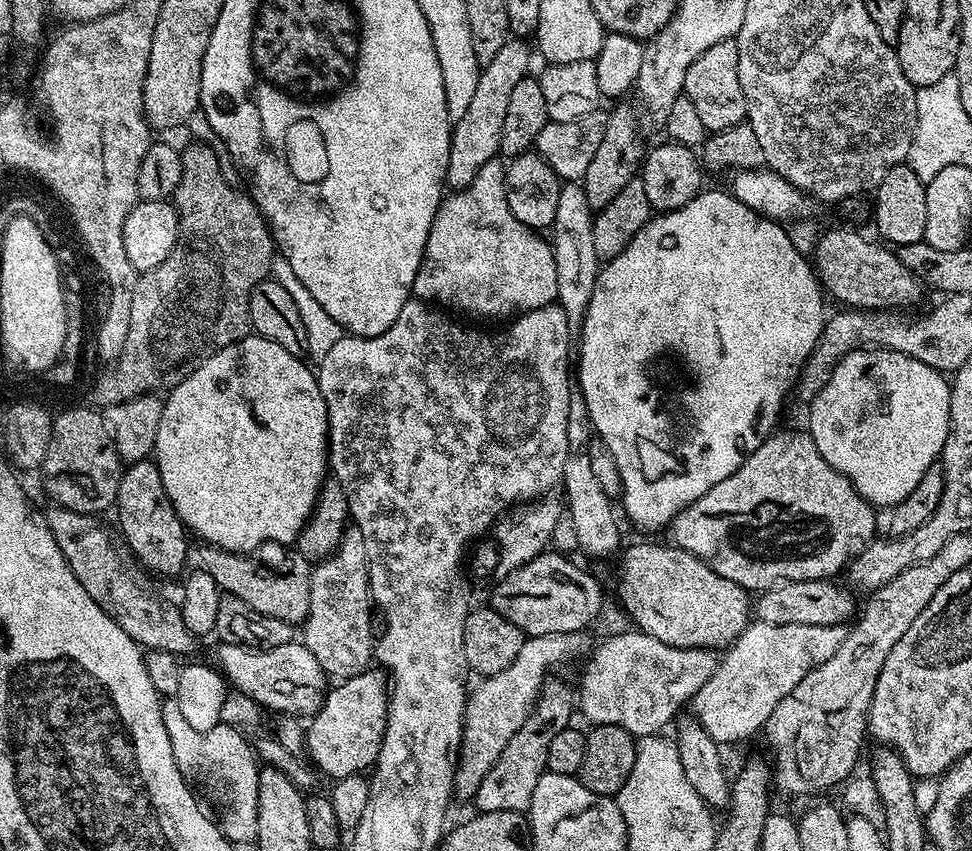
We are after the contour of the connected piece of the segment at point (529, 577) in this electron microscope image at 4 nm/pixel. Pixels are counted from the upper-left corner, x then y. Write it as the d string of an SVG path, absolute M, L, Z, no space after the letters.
M545 550L495 582L490 606L502 618L506 618L525 637L542 634L566 634L582 632L596 620L604 604L604 592L600 584L584 568L572 560L559 556L553 550Z

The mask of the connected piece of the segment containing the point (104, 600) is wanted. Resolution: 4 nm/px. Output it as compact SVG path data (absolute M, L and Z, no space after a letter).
M59 506L49 507L49 512L43 513L44 521L48 523L50 534L54 534L54 542L58 542L58 550L62 550L62 558L74 570L74 578L82 582L82 587L98 606L141 649L153 652L173 652L176 657L183 657L194 644L194 637L190 630L186 630L186 622L182 622L182 614L175 603L167 604L156 596L151 596L142 585L136 581L136 576L124 565L112 536L99 524L95 515L86 512L75 512L69 508Z

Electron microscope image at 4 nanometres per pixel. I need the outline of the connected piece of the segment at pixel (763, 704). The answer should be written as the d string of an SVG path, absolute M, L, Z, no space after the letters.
M759 622L749 623L744 632L736 640L727 645L725 656L719 657L714 674L698 690L698 694L690 701L690 709L694 715L695 723L700 724L710 738L714 738L721 746L736 744L739 740L748 740L752 735L759 733L764 727L764 723L770 718L774 706L810 674L826 658L834 655L834 650L842 646L846 632L841 625L834 626L798 626L797 624L787 624L786 626L770 626Z

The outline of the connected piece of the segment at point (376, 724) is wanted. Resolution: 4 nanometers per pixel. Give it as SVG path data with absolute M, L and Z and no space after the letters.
M369 668L364 672L359 672L357 675L351 676L350 679L346 679L337 683L336 688L332 687L327 691L323 703L317 712L313 713L313 716L309 719L308 732L306 734L306 746L310 752L308 753L311 763L324 775L324 773L330 776L332 780L344 779L351 775L357 775L363 773L368 767L373 767L376 762L377 754L381 750L381 742L384 740L385 722L388 717L388 678L385 671L380 668Z

